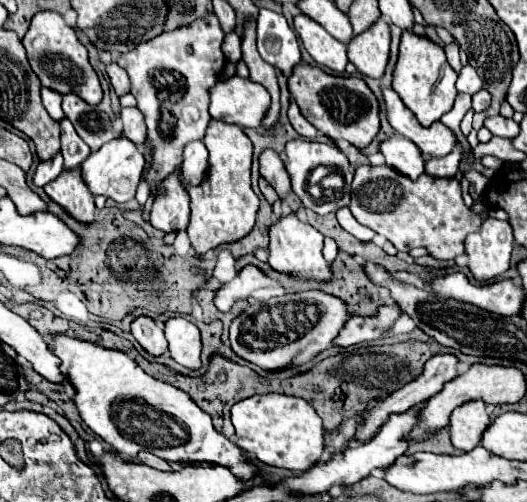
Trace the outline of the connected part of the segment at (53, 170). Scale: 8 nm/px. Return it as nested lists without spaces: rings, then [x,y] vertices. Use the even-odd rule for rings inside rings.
[[[57,153],[57,157],[51,159],[49,163],[39,163],[39,167],[37,167],[35,175],[33,175],[33,183],[37,187],[45,187],[53,179],[57,179],[61,171],[63,171],[63,159],[61,159],[61,153]]]

